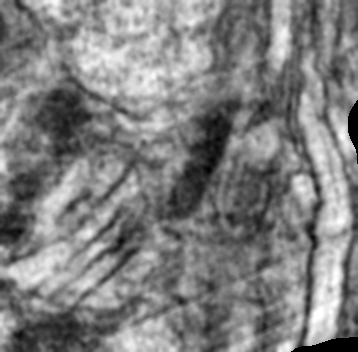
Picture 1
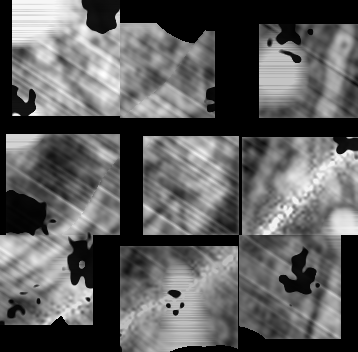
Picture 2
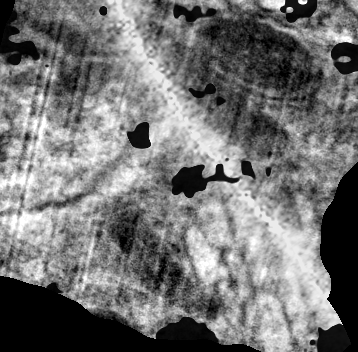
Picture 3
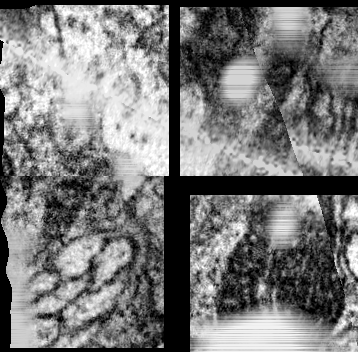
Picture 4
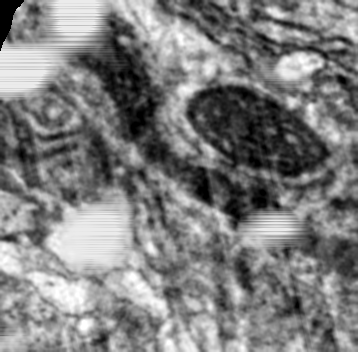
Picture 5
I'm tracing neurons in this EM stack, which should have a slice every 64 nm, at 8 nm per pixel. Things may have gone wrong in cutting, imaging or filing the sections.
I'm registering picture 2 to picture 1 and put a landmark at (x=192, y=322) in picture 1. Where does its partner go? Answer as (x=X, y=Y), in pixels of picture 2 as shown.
(x=215, y=334)

